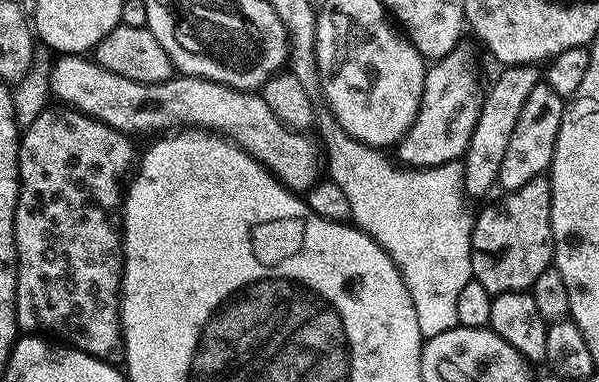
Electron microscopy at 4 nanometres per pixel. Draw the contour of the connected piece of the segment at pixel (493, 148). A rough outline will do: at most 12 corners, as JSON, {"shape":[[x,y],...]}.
{"shape":[[530,63],[507,65],[484,94],[463,165],[468,196],[496,186]]}

